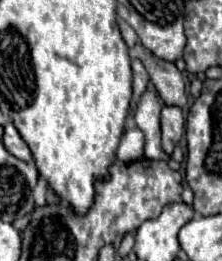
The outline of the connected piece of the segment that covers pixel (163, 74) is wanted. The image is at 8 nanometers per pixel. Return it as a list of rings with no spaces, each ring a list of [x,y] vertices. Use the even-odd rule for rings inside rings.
[[[139,43],[129,49],[129,55],[141,59],[141,63],[145,65],[145,69],[151,77],[151,83],[155,85],[155,89],[157,89],[157,93],[159,93],[159,97],[163,99],[165,105],[183,107],[187,103],[183,75],[177,71],[177,67],[173,63],[159,61],[157,57],[153,57],[151,51],[147,51]]]

